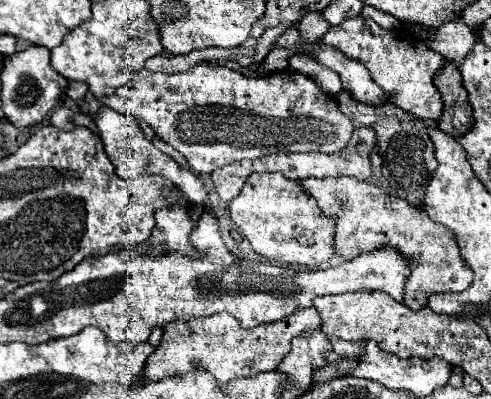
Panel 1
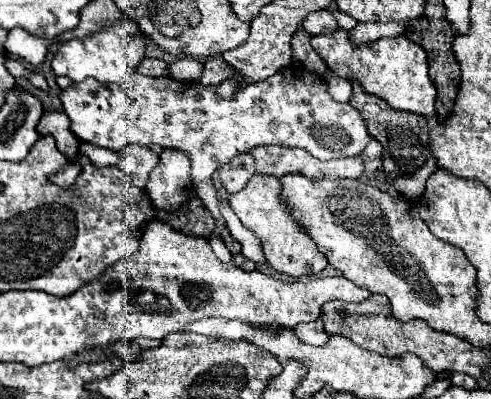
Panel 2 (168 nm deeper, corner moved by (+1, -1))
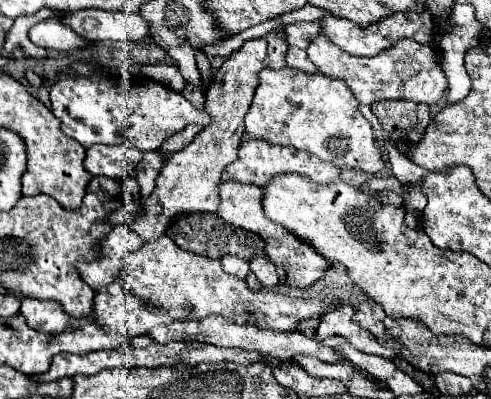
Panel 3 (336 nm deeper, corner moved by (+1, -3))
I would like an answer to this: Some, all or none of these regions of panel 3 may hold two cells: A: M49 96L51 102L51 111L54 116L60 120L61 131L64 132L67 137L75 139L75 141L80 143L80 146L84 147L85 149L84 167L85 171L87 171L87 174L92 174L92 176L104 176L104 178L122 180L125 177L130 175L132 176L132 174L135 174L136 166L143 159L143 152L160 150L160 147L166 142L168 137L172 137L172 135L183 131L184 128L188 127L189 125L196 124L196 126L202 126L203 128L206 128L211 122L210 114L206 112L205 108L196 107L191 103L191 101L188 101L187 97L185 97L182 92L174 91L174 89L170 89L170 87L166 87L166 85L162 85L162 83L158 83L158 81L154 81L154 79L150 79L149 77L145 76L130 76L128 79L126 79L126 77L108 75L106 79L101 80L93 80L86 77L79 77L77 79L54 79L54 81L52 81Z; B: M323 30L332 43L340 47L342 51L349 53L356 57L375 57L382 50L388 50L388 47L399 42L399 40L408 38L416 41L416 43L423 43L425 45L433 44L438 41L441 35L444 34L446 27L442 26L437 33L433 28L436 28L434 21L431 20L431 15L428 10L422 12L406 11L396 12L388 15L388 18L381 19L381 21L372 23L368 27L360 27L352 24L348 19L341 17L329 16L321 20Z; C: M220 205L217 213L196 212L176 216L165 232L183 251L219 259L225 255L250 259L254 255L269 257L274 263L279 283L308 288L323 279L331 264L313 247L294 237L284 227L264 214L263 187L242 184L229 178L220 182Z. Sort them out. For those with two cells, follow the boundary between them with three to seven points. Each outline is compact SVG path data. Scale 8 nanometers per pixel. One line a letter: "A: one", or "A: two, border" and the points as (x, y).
A: two, border (85, 150), (96, 143), (116, 144), (128, 141), (142, 152)
B: one
C: two, border (216, 214), (229, 224), (255, 232), (263, 240), (265, 253)

